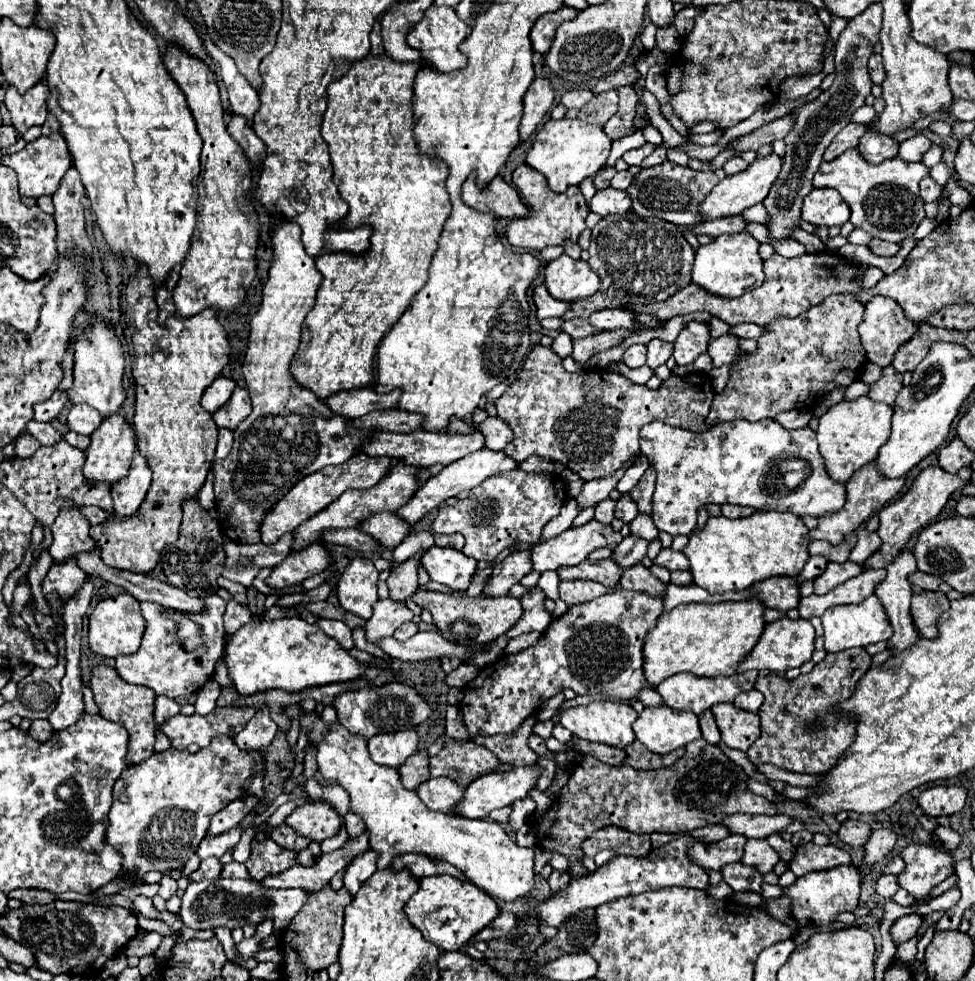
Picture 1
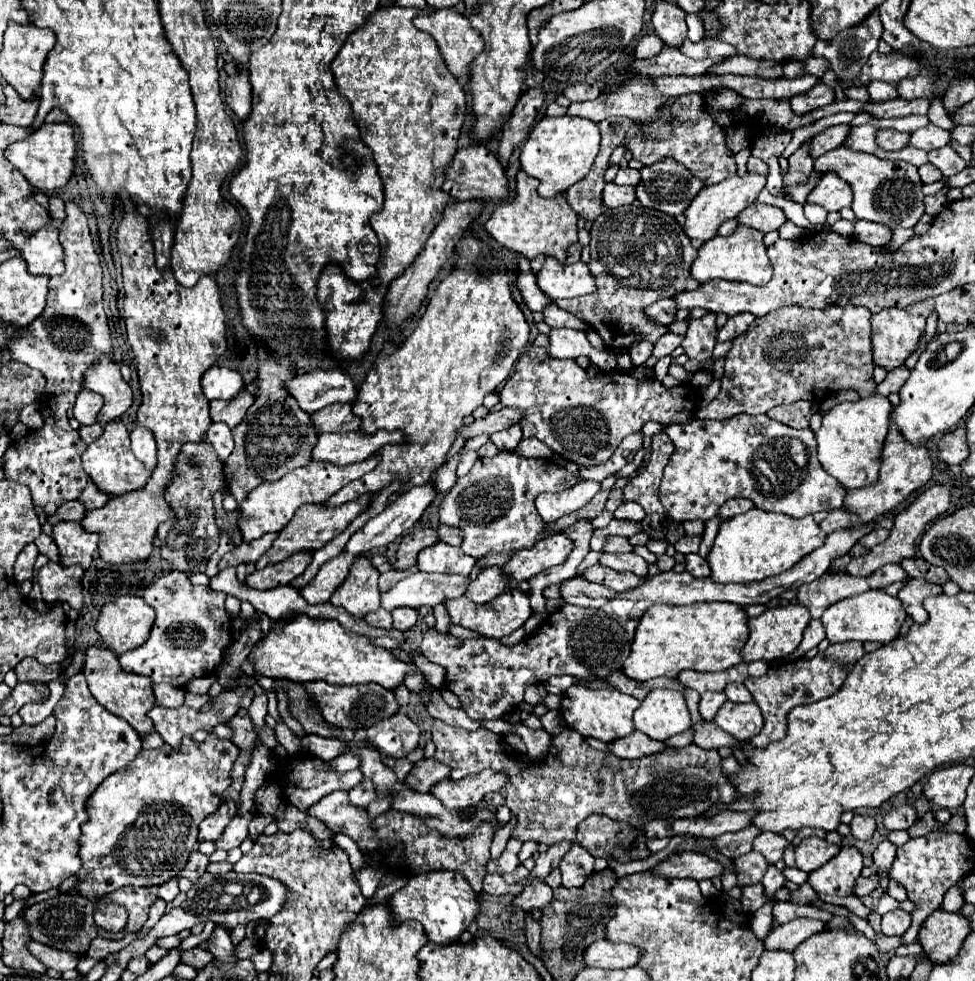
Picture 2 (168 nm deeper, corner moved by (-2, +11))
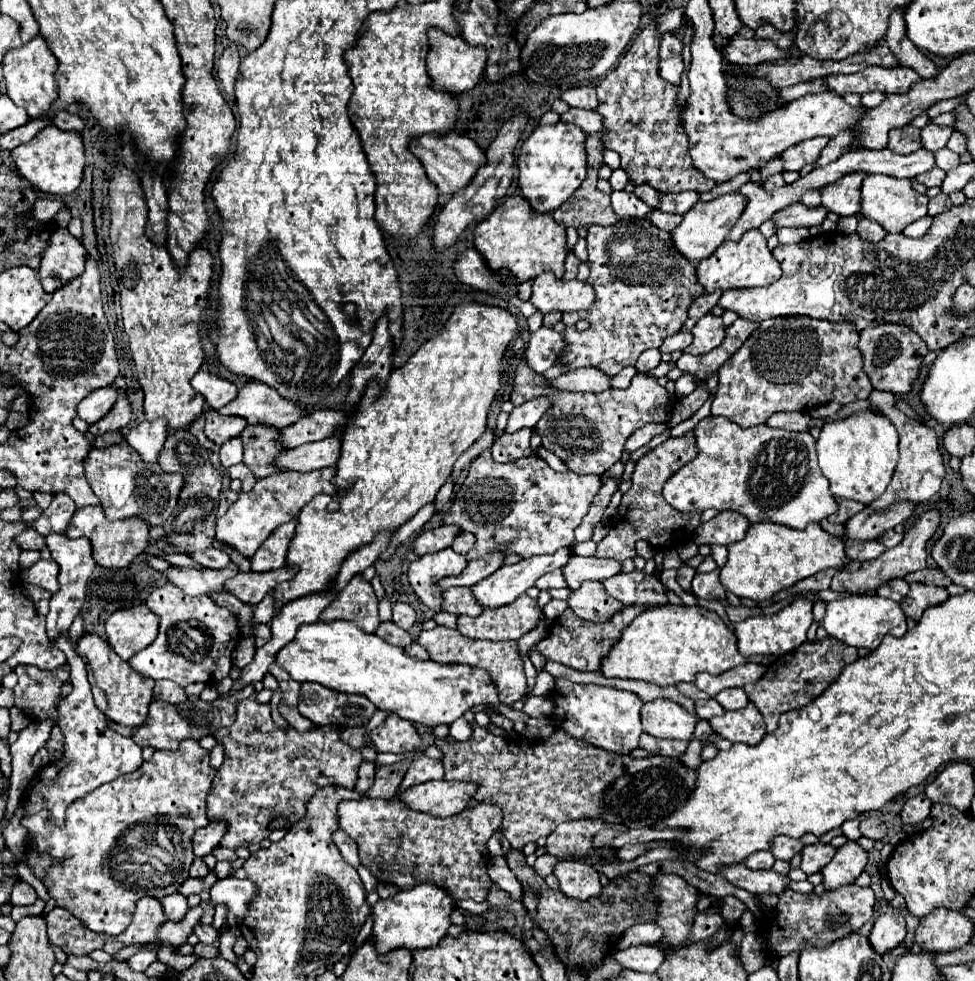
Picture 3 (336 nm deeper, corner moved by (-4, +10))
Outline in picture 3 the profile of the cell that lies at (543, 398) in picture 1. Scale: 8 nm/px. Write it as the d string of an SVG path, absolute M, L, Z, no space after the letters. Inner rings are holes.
M525 360L519 362L515 374L515 388L511 394L513 404L523 404L529 398L547 394L553 406L537 422L535 430L541 436L541 446L559 456L567 468L575 474L605 474L615 462L621 460L627 438L649 422L667 422L665 406L669 394L657 384L657 378L647 374L637 374L629 388L625 390L605 390L601 394L581 394L581 392L561 392L549 386L549 382L535 374Z

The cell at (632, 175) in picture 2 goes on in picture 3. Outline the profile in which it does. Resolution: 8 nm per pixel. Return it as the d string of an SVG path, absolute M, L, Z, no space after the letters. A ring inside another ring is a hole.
M647 184L637 186L633 194L635 194L637 198L641 198L643 202L647 202L651 208L657 208L657 206L659 206L659 194L657 194L651 186L647 186Z

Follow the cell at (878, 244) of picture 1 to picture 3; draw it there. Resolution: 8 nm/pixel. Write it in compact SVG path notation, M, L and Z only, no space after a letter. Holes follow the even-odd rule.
M861 218L859 220L859 228L857 228L857 234L863 238L863 240L869 240L869 242L879 242L885 238L885 230L883 226L871 222L869 218Z

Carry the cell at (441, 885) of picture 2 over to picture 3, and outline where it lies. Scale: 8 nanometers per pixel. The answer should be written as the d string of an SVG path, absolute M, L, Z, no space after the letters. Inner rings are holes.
M421 884L411 890L401 890L393 898L379 900L371 908L373 916L373 932L371 938L375 940L375 950L379 954L387 954L395 948L431 948L441 938L447 936L447 928L451 926L449 914L453 910L453 900L447 892L443 892L435 884Z

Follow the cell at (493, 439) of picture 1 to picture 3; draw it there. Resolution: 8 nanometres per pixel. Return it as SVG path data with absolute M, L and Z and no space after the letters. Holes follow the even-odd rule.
M523 428L515 434L503 434L493 446L491 446L491 454L495 458L495 462L515 462L519 458L527 458L533 454L531 446L529 446L529 438L531 438L531 428Z

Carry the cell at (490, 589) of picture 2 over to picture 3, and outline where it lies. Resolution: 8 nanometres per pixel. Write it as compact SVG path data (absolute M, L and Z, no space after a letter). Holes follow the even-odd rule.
M451 588L443 592L443 612L455 614L455 616L479 616L483 612L483 608L475 602L475 598L471 596L469 588Z

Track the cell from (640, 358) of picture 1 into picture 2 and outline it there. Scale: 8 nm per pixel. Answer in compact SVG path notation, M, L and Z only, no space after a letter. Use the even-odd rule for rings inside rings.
M637 341L637 345L633 345L633 349L629 349L633 365L635 367L643 365L651 357L651 351L653 351L653 343L649 343L649 341Z

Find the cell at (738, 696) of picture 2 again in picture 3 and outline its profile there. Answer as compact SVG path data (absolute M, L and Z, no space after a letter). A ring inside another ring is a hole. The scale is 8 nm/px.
M727 688L723 692L719 692L715 696L715 700L725 708L725 710L739 710L743 706L749 704L747 694L743 692L743 688Z

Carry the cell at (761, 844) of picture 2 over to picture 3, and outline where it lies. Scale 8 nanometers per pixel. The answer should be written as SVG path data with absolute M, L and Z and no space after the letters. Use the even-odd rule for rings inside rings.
M777 836L773 840L773 846L771 846L771 854L777 858L777 860L785 860L789 862L795 854L799 854L803 850L803 842L797 840L797 838L789 838L789 836Z

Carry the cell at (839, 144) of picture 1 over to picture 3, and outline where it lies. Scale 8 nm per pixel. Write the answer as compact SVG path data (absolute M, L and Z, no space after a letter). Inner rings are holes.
M811 138L807 142L799 142L787 148L781 154L783 172L799 172L805 164L813 164L827 144L829 144L829 138Z

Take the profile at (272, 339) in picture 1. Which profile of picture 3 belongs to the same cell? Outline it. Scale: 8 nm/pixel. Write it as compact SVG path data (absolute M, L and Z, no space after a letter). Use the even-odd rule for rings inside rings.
M247 426L241 434L245 456L243 462L255 474L255 478L265 478L279 470L273 468L273 460L283 452L283 446L277 442L279 430L269 426Z

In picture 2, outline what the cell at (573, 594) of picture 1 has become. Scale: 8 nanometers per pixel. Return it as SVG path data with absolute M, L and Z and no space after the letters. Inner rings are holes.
M571 577L567 581L563 581L561 585L561 595L567 603L571 605L579 605L579 607L603 607L607 599L613 597L613 589L605 587L605 585L597 585L591 583L583 577Z

